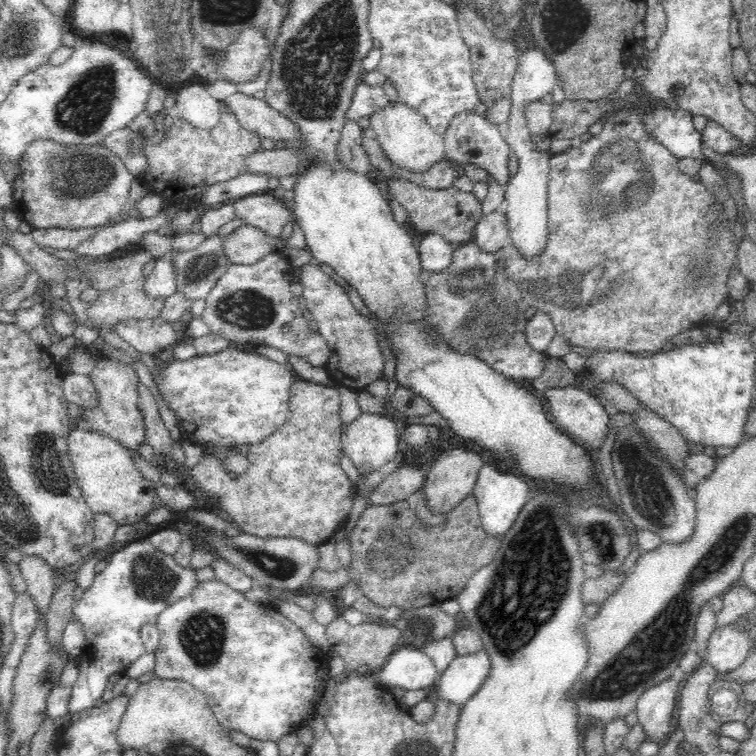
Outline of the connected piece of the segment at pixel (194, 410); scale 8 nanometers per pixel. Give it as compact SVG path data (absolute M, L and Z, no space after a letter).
M226 348L216 354L204 356L197 354L194 358L189 358L188 360L172 358L166 363L161 364L158 369L159 371L156 372L156 374L152 374L153 381L156 382L156 388L158 388L160 396L164 398L164 402L168 404L168 408L174 412L181 434L187 438L188 442L192 442L192 444L199 444L201 447L205 448L207 452L216 453L219 449L230 450L233 447L238 446L238 444L254 445L255 443L262 442L262 440L268 438L270 434L274 434L275 431L278 431L286 421L286 414L289 410L288 402L290 398L290 386L292 386L292 383L294 382L294 372L292 372L288 364L281 364L276 361L272 361L271 359L267 359L266 357L262 357L262 355L255 353L253 349L251 349L248 353L245 353L244 351Z

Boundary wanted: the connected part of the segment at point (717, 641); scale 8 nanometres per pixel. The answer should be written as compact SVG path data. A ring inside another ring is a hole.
M716 626L708 638L706 661L718 673L730 673L738 670L748 658L749 645L748 633L739 630L737 626Z

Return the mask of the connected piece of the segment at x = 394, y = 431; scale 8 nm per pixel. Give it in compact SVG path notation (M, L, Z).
M360 413L360 416L350 422L345 429L345 433L341 437L343 452L360 470L360 474L378 470L378 468L388 464L390 460L397 458L400 452L400 435L396 422L392 422L390 418L385 418L374 413Z

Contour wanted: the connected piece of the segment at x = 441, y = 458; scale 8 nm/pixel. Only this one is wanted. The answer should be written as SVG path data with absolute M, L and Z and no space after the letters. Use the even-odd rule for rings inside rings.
M450 443L450 446L438 455L438 458L431 464L430 470L424 478L424 494L428 496L428 508L438 514L438 512L448 512L462 502L466 496L473 492L479 470L482 468L484 460L482 453L466 447L462 443Z

